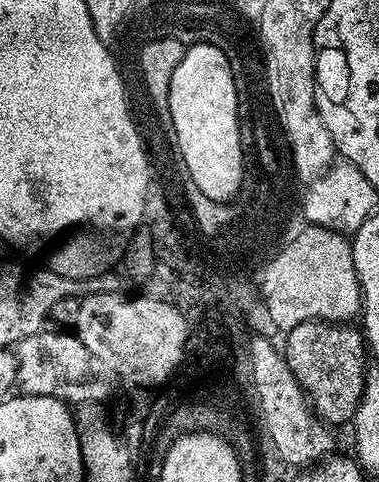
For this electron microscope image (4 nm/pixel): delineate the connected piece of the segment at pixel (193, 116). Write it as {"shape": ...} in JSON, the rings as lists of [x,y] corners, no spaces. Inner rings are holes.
{"shape":[[[190,45],[186,48],[179,67],[175,67],[175,75],[171,75],[171,91],[169,92],[169,116],[168,120],[175,127],[175,135],[178,136],[178,151],[181,154],[183,168],[185,167],[188,180],[193,181],[198,188],[200,196],[207,201],[216,201],[218,203],[229,203],[233,196],[240,194],[245,180],[245,151],[243,140],[241,138],[240,121],[237,118],[237,99],[235,89],[235,79],[232,75],[232,69],[229,66],[227,56],[219,47],[211,45]]]}

